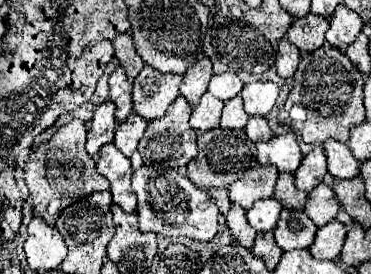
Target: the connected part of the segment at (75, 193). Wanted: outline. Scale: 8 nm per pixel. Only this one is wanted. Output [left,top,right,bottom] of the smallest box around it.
[25,120,109,226]

